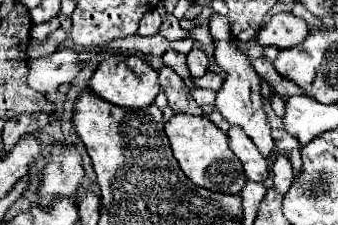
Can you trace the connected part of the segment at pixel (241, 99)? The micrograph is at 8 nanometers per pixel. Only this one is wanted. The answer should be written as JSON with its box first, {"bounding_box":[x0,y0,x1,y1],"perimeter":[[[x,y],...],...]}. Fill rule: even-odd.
{"bounding_box":[210,17,278,157],"perimeter":[[[212,17],[210,21],[210,33],[214,37],[216,49],[214,49],[214,57],[216,63],[228,73],[224,79],[224,85],[218,91],[216,97],[216,109],[222,113],[222,117],[230,123],[230,125],[238,125],[258,147],[258,151],[262,153],[262,157],[270,157],[274,153],[278,153],[272,137],[270,137],[270,125],[266,121],[266,111],[262,105],[262,95],[260,95],[260,87],[262,87],[262,79],[258,77],[258,73],[254,73],[250,61],[246,59],[246,55],[240,51],[240,47],[232,45],[232,37],[230,37],[230,25],[226,17]]]}

